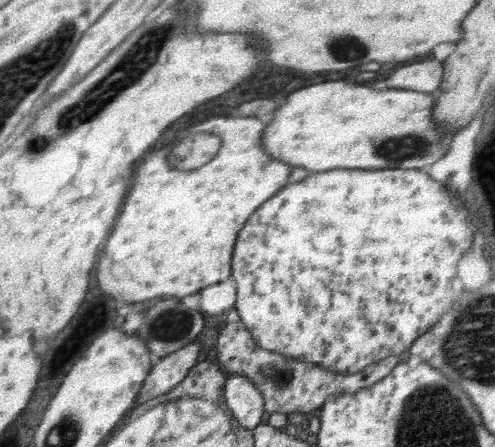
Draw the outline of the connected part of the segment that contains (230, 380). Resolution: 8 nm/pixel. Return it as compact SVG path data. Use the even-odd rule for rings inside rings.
M228 374L224 387L224 397L238 425L244 429L253 429L266 418L264 397L245 376Z

